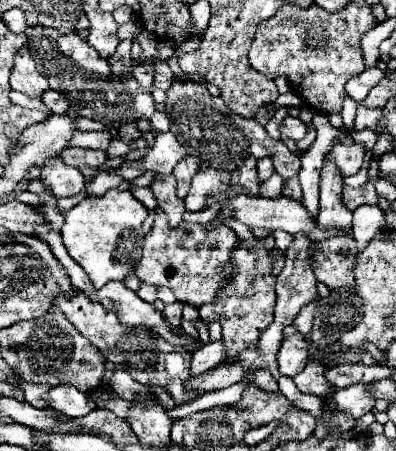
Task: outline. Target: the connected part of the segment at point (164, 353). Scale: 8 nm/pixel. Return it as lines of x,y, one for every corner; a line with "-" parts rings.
73,290
71,296
67,298
65,294
59,294
53,302
65,316
67,320
93,344
97,346
107,360
111,360
119,370
125,370
137,380
139,384
147,386
161,386
165,388
177,406
187,404
195,400
199,394
185,390
185,384
191,378
191,352
187,352
181,346
169,344
161,334
157,334
149,326
127,326
117,320
115,310
105,310
103,304
91,302
87,294
81,294
81,290

